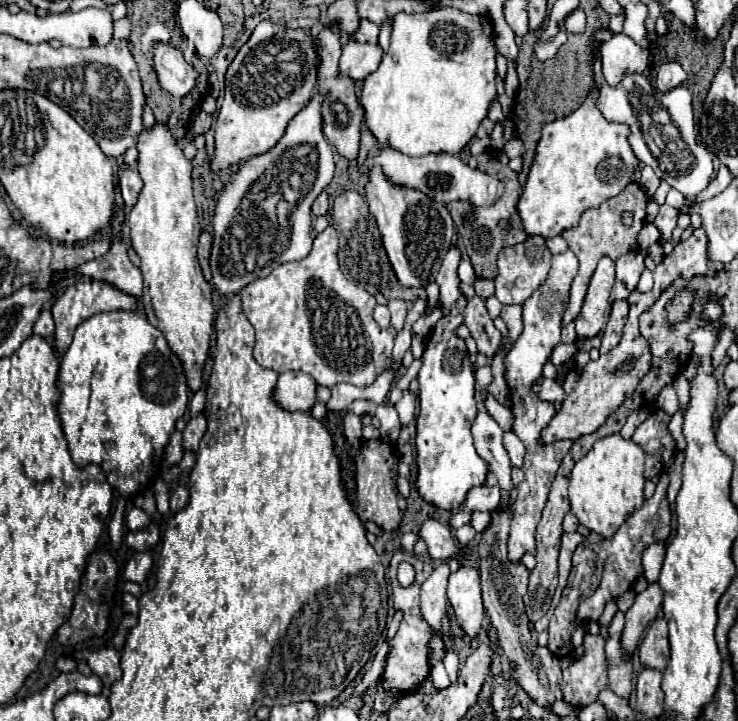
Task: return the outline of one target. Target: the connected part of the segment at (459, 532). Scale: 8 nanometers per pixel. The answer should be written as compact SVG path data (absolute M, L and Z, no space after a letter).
M465 524L465 526L457 528L457 530L455 530L455 538L457 538L457 542L459 542L461 546L467 546L467 544L475 538L473 526L471 526L471 524Z

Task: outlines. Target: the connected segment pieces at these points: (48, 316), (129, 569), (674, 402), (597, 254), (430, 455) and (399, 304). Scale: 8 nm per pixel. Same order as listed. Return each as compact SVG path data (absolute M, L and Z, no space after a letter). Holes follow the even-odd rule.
M43 308L39 320L35 322L35 328L33 328L35 334L43 336L43 338L51 338L55 334L55 324L53 324L53 314L51 314L51 308Z
M137 552L137 554L129 560L129 564L125 566L123 578L141 584L141 582L147 578L147 572L151 570L151 564L153 564L153 558L151 558L149 552L143 552L143 554Z
M671 384L665 386L665 388L661 390L661 394L657 396L657 406L659 406L663 412L667 412L667 414L673 414L675 410L681 408L681 406L679 406L679 400L677 400L677 394L675 394L675 390L673 390Z
M631 182L623 192L619 192L617 196L609 198L607 202L603 202L599 208L591 208L591 210L585 210L585 214L581 216L581 222L577 228L573 230L565 230L561 236L567 240L571 252L579 258L579 274L575 276L573 284L571 284L571 298L569 298L569 306L563 314L563 324L569 324L571 320L577 318L581 306L583 306L583 300L585 300L585 294L587 294L587 286L589 286L589 280L591 280L591 274L595 272L595 266L597 262L603 258L603 256L609 256L613 260L617 260L619 256L623 256L625 252L629 252L635 244L635 238L637 238L637 232L641 230L643 226L643 220L645 220L645 206L647 206L647 196L643 194L643 190L639 188L639 184ZM623 210L631 210L633 212L633 226L631 228L625 228L621 224L621 214Z
M451 246L435 280L441 288L441 306L449 312L441 316L441 320L431 330L419 370L419 418L415 438L419 466L417 490L423 500L443 510L457 510L463 504L467 490L481 486L489 472L489 464L477 454L471 438L471 424L477 414L475 376L465 340L455 334L455 330L463 324L463 310L467 306L467 298L459 290L459 262L461 250Z
M389 300L389 312L391 312L391 326L401 332L403 324L405 324L405 316L407 316L407 308L403 300Z

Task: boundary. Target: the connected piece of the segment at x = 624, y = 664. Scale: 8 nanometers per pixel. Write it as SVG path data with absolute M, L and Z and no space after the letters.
M617 612L611 626L609 626L609 638L605 644L607 660L609 660L609 684L607 688L613 690L617 696L629 696L631 694L631 678L633 678L633 668L631 662L623 658L621 646L619 646L619 634L625 626L625 614Z

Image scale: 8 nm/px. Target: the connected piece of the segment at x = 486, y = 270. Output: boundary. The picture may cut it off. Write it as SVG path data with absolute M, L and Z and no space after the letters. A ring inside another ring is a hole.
M487 150L479 156L471 156L469 160L471 166L487 172L487 174L495 174L503 184L505 184L505 192L503 192L503 198L499 198L499 202L491 204L491 206L471 206L469 202L449 202L447 204L447 210L451 212L453 216L453 222L457 226L457 232L463 240L463 246L473 262L473 268L475 268L475 274L477 278L489 278L493 280L495 274L497 274L497 254L503 246L513 246L517 242L525 242L527 240L527 232L523 228L523 222L521 222L521 216L517 212L517 202L519 202L519 196L521 196L521 184L519 184L519 176L517 172L513 172L509 168L509 158L505 156L503 150ZM501 220L509 220L511 222L511 230L505 230L501 228Z

